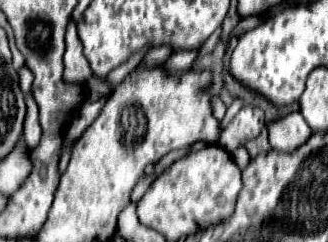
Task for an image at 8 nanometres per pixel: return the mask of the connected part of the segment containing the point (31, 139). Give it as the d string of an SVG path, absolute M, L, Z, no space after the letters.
M32 94L26 96L26 106L28 106L28 112L26 112L26 120L24 120L24 140L28 146L36 146L42 130L38 124L38 106L36 106Z

